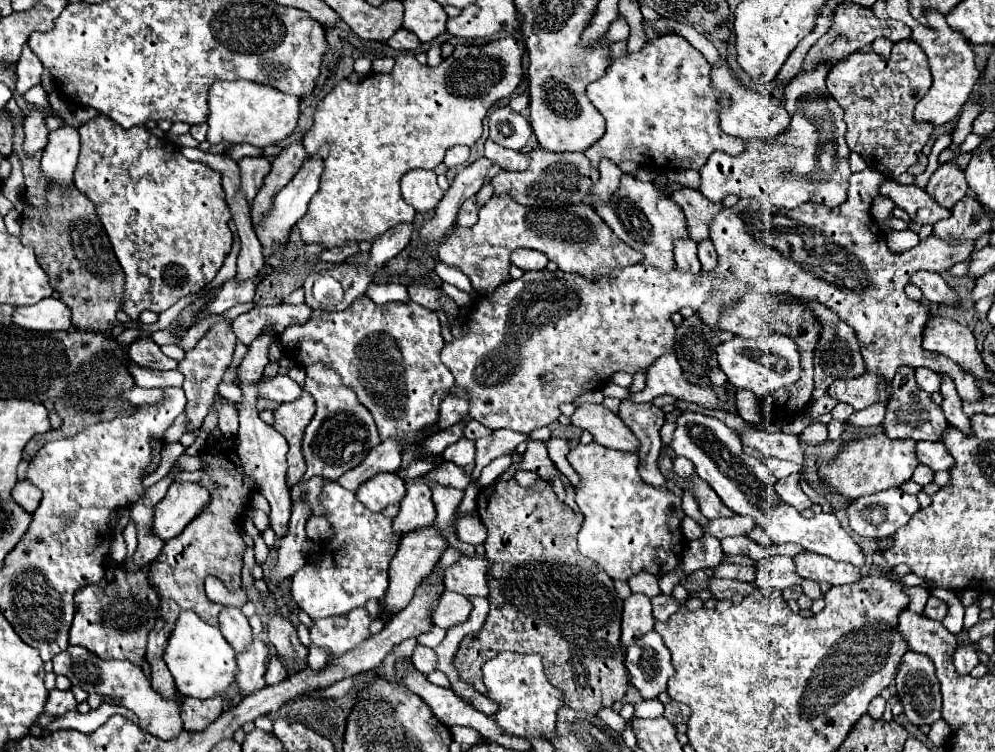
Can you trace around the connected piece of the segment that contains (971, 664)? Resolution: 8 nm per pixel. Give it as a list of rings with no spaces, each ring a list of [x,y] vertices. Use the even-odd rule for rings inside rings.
[[[961,646],[959,650],[955,650],[953,654],[953,664],[955,664],[955,672],[959,676],[967,676],[975,666],[977,666],[979,658],[973,646]]]

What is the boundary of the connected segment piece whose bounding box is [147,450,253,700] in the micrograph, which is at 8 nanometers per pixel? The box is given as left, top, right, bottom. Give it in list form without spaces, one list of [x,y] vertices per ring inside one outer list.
[[[203,450],[203,458],[207,462],[207,468],[205,468],[205,476],[201,478],[201,484],[211,490],[209,508],[203,510],[179,536],[167,540],[161,554],[151,562],[151,582],[159,592],[161,610],[159,610],[157,624],[149,634],[147,662],[151,666],[153,690],[157,690],[157,694],[161,694],[167,700],[173,700],[177,688],[171,678],[171,672],[165,666],[163,654],[179,614],[185,610],[193,610],[195,614],[199,614],[201,620],[215,626],[221,604],[215,604],[205,596],[205,590],[203,590],[205,576],[211,574],[221,578],[231,590],[241,586],[241,558],[245,552],[245,542],[237,532],[237,522],[241,520],[245,506],[249,504],[249,498],[253,492],[249,490],[249,486],[253,486],[253,482],[249,482],[249,478],[241,474],[241,466],[237,466],[237,454],[233,452]]]

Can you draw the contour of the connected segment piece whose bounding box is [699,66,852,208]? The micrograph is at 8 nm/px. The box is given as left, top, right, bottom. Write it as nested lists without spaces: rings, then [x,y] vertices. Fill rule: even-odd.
[[[817,66],[811,72],[797,74],[783,90],[785,94],[785,110],[793,114],[791,124],[785,132],[781,132],[773,142],[765,140],[749,140],[745,142],[745,150],[737,156],[729,156],[725,152],[713,152],[709,162],[701,168],[701,188],[699,192],[711,200],[721,202],[727,194],[737,194],[739,198],[755,198],[763,206],[779,206],[793,208],[801,202],[821,202],[825,206],[839,206],[847,199],[849,179],[852,175],[849,165],[849,146],[845,142],[847,126],[843,122],[841,106],[829,96],[825,86],[825,76],[829,66]]]

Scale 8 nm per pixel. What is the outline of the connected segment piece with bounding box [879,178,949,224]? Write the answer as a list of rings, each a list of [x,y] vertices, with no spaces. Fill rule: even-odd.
[[[885,178],[879,188],[881,196],[891,198],[899,208],[903,208],[911,216],[911,222],[935,224],[941,218],[949,218],[949,210],[937,206],[937,202],[933,202],[933,198],[929,198],[929,194],[925,194],[925,190],[917,186],[903,186],[893,178]]]

